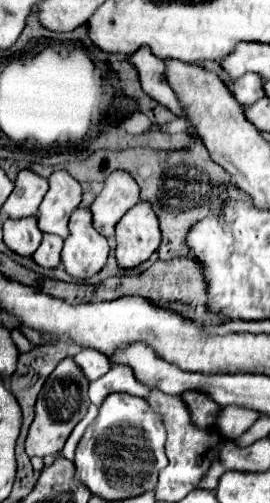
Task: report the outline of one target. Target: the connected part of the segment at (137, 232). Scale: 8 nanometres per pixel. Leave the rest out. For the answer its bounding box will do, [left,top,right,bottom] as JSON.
[116,203,160,269]

